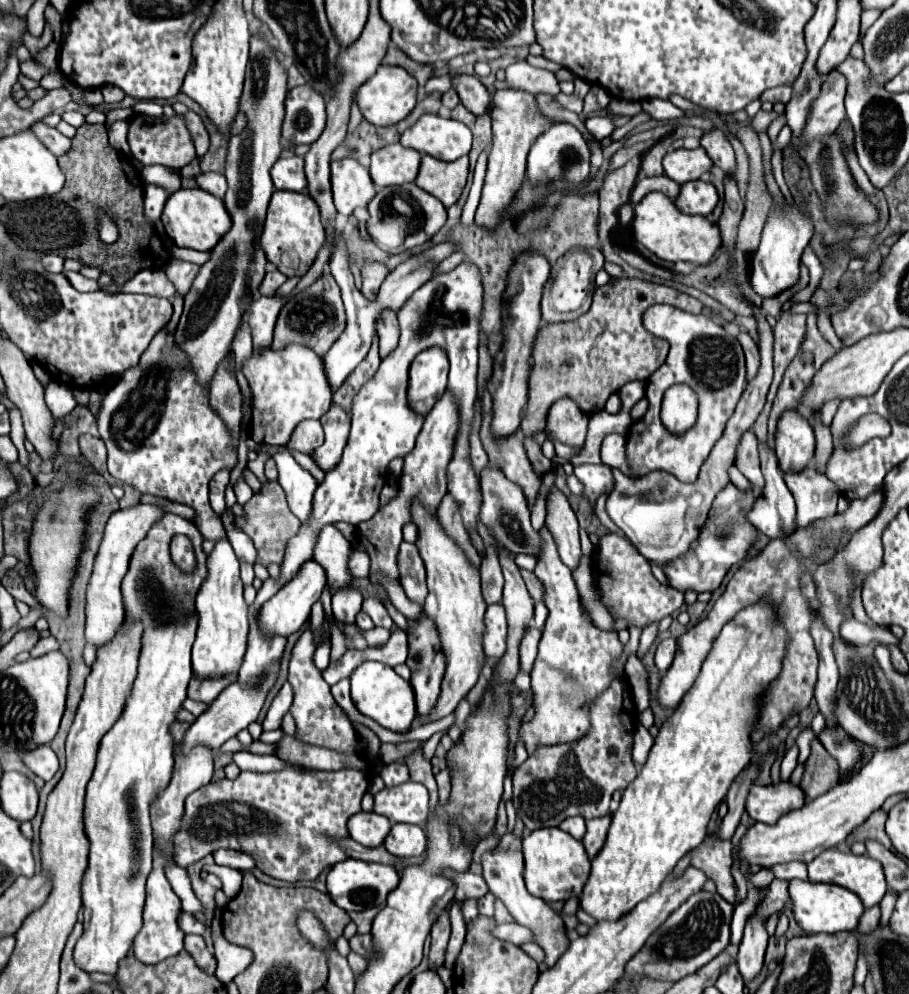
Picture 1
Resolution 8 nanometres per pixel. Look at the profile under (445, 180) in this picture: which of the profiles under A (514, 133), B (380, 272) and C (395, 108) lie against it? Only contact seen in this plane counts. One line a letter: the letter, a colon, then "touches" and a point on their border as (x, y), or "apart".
A: apart
B: apart
C: apart

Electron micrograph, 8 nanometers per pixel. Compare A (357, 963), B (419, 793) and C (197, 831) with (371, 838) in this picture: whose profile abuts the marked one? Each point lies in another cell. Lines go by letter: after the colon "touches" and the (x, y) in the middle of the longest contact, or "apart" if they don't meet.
A: apart
B: touches (382, 815)
C: touches (347, 822)

